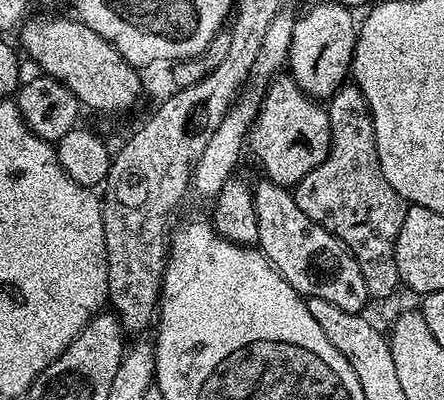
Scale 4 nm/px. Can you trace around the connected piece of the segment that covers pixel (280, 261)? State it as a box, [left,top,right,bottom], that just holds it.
[254,178,369,312]

